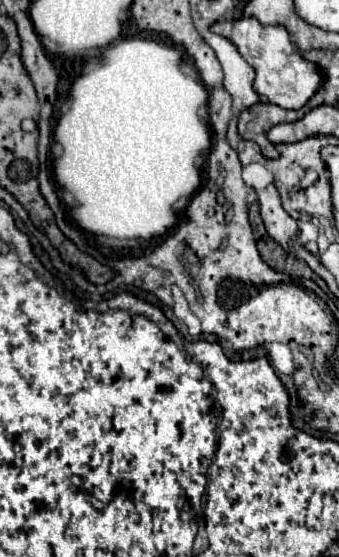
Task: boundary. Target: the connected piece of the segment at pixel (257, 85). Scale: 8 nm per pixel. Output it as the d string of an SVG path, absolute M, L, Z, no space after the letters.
M242 17L236 21L222 21L212 25L212 31L232 41L238 49L238 53L246 59L248 65L256 71L254 77L254 91L260 97L266 97L270 103L280 105L284 109L302 109L306 101L318 91L322 75L318 67L310 61L306 61L294 43L290 41L290 35L284 27L274 25L260 25L254 17Z

